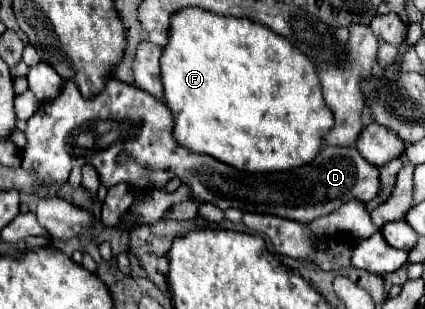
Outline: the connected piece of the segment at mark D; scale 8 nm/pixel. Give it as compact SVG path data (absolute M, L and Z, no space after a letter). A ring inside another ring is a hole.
M110 77L100 95L96 95L94 99L84 99L72 81L64 81L60 95L44 103L42 109L38 109L28 119L25 131L27 145L22 151L21 167L28 171L40 171L40 183L44 185L62 185L68 181L74 167L84 167L86 163L92 163L94 169L100 173L100 177L104 177L104 187L128 183L136 193L148 187L162 189L166 187L168 181L178 179L182 185L190 187L190 195L198 205L212 203L222 211L228 207L236 207L240 211L250 211L250 213L270 213L270 215L278 215L298 223L312 223L314 219L336 211L340 205L352 199L358 199L360 203L368 203L380 193L380 169L368 163L356 151L356 147L326 145L320 151L318 159L312 161L312 165L286 171L284 175L280 173L280 177L278 173L268 173L268 179L266 179L266 173L264 177L260 173L250 175L246 171L236 171L234 167L228 167L226 163L220 163L210 155L188 151L172 137L172 129L174 129L172 111L166 107L166 103L158 101L146 91L140 91L134 85L124 85L122 81ZM122 153L128 153L126 163L118 163L118 155Z

